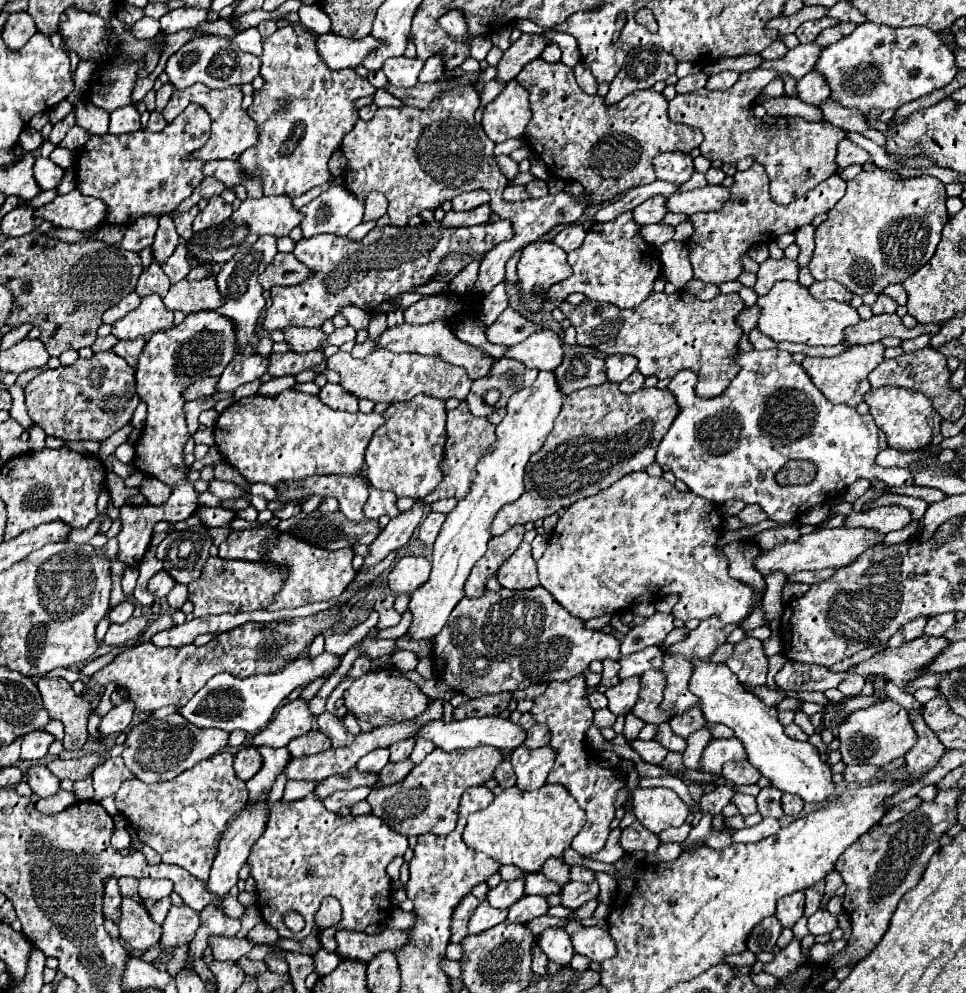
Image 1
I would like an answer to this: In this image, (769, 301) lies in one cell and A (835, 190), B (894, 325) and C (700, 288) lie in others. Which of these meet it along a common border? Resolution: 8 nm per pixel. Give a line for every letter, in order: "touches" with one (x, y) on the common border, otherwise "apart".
A: apart
B: touches (846, 328)
C: apart

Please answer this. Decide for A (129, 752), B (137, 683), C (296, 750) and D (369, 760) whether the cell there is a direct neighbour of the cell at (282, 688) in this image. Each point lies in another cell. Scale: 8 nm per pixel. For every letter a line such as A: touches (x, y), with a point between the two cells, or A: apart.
A: touches (201, 726)
B: touches (242, 677)
C: apart
D: apart

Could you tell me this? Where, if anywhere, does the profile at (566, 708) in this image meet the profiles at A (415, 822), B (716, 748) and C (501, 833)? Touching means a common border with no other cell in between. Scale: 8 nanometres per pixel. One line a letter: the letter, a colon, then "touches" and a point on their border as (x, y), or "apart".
A: apart
B: apart
C: touches (575, 801)

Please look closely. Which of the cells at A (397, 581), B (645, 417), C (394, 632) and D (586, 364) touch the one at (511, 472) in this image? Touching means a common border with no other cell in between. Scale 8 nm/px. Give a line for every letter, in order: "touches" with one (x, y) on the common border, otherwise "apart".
A: touches (424, 581)
B: touches (552, 427)
C: touches (411, 621)
D: touches (558, 385)

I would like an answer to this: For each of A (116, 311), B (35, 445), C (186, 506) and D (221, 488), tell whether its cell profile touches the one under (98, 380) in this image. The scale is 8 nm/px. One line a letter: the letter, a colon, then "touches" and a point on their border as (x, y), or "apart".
A: apart
B: touches (41, 429)
C: touches (135, 385)
D: apart

